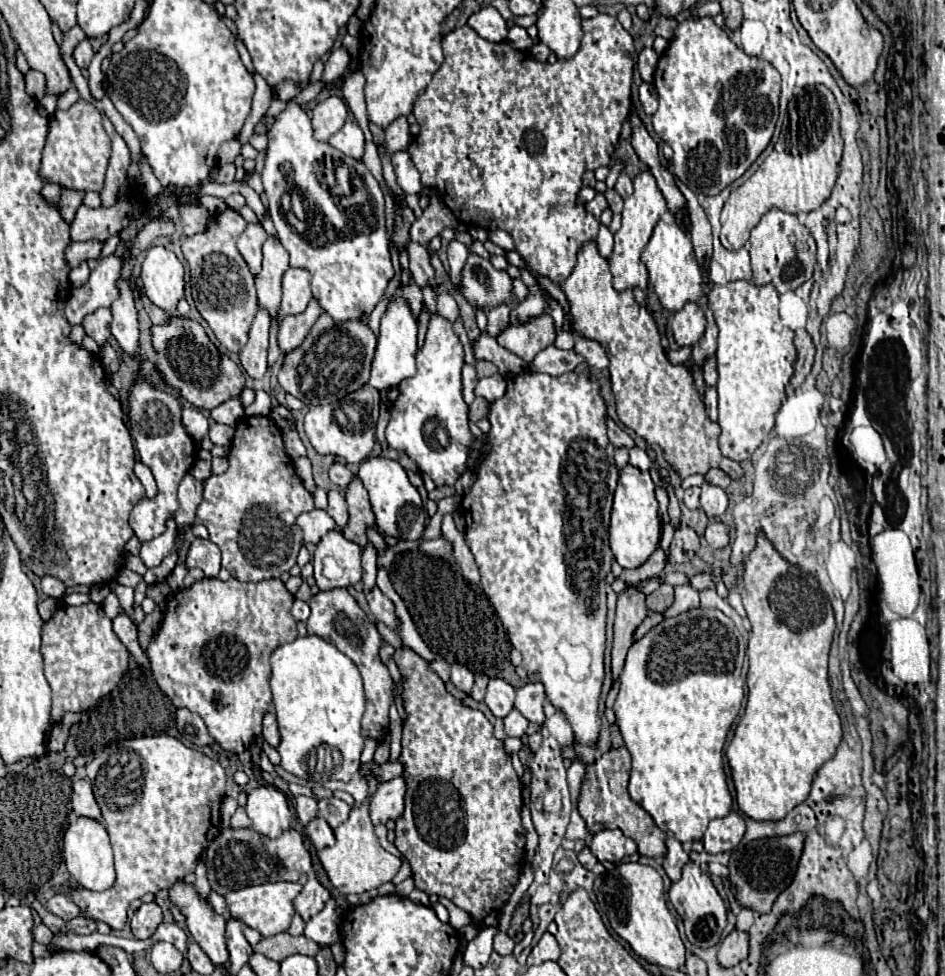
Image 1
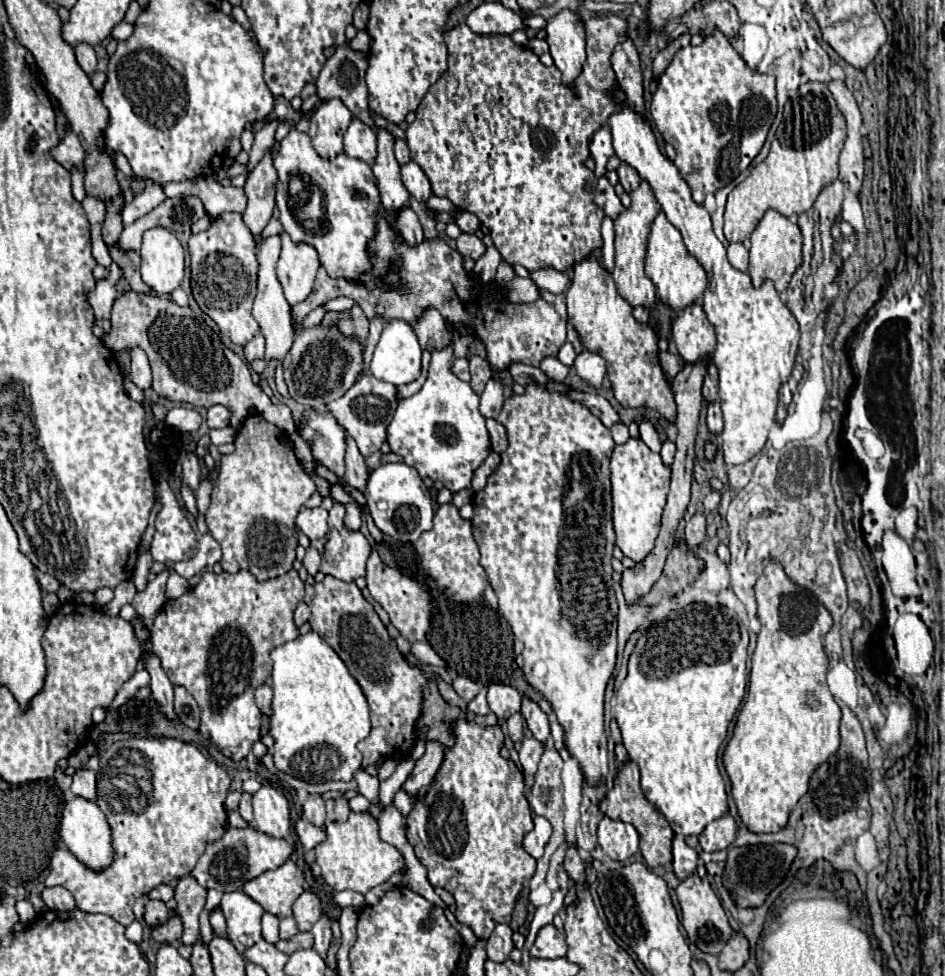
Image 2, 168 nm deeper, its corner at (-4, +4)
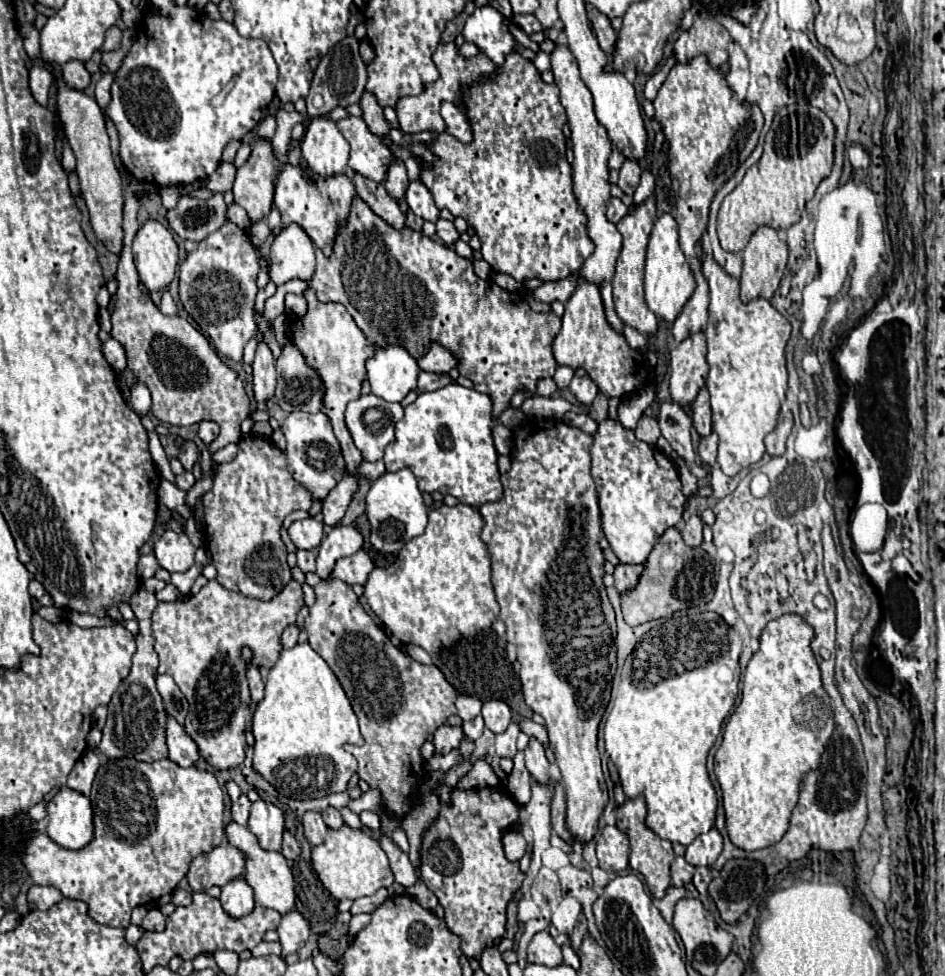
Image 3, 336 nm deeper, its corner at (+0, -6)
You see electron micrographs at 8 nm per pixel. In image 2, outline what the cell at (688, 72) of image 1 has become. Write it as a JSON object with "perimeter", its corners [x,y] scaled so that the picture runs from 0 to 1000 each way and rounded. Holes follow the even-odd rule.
{"perimeter":[[[758,31],[741,47],[724,47],[713,55],[709,68],[696,82],[696,92],[692,94],[688,117],[703,143],[715,152],[713,168],[732,193],[732,205],[743,209],[747,199],[772,189],[785,174],[794,170],[798,160],[804,156],[821,119],[821,82],[817,78],[794,72],[781,53],[772,47],[770,39]]]}

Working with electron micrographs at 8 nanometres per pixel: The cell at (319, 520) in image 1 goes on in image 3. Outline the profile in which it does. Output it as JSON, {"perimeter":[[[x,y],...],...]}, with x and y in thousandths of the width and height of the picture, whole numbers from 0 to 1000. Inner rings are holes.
{"perimeter":[[[324,531],[324,533],[315,533],[307,539],[305,543],[309,555],[313,557],[313,561],[317,564],[332,564],[339,559],[341,547],[343,547],[343,537],[332,533],[332,531]]]}

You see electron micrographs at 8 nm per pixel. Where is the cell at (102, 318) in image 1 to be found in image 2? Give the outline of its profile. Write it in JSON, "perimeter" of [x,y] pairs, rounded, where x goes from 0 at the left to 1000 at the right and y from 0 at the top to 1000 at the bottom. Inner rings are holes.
{"perimeter":[[[133,299],[123,305],[119,316],[119,340],[108,344],[108,350],[121,359],[150,357],[159,369],[163,383],[163,402],[182,412],[199,412],[203,416],[235,414],[246,422],[243,436],[252,441],[262,427],[262,418],[273,416],[273,422],[298,443],[313,443],[308,420],[301,414],[290,416],[286,408],[265,387],[262,373],[239,357],[231,342],[201,314],[193,316],[178,305],[163,301]]]}

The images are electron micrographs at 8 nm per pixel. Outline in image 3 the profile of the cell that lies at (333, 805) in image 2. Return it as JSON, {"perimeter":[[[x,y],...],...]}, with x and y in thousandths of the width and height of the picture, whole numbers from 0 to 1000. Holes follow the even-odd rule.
{"perimeter":[[[345,828],[345,830],[341,832],[341,838],[343,838],[345,846],[347,846],[347,848],[353,848],[353,850],[364,844],[364,840],[362,840],[362,836],[360,836],[360,832],[358,832],[356,828]]]}

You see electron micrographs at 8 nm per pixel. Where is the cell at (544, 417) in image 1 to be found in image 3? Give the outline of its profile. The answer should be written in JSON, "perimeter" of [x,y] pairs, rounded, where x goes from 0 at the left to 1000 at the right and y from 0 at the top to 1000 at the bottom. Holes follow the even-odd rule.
{"perimeter":[[[580,430],[574,438],[562,438],[561,441],[552,440],[546,445],[544,453],[544,461],[540,465],[542,471],[542,480],[531,486],[531,498],[533,498],[533,508],[527,514],[514,514],[510,516],[506,523],[512,531],[512,541],[510,541],[510,555],[514,557],[519,570],[521,570],[521,598],[523,598],[523,607],[525,607],[525,615],[529,621],[529,629],[527,633],[535,639],[535,654],[538,658],[544,658],[548,662],[548,678],[550,678],[550,699],[552,699],[552,709],[554,709],[554,717],[557,721],[574,732],[574,736],[578,738],[578,748],[582,754],[582,762],[586,766],[588,773],[588,781],[590,787],[595,791],[595,805],[599,807],[599,820],[601,820],[601,832],[599,832],[599,840],[601,840],[601,850],[605,852],[605,857],[610,857],[610,861],[614,863],[622,863],[626,861],[626,857],[633,850],[633,838],[639,832],[639,826],[643,822],[643,809],[639,803],[639,793],[635,787],[635,770],[631,764],[631,752],[633,752],[633,742],[637,738],[637,732],[641,727],[641,721],[646,717],[646,705],[648,705],[648,695],[652,689],[652,633],[650,633],[650,623],[641,611],[641,602],[639,602],[639,568],[635,561],[635,553],[639,551],[637,545],[637,535],[635,535],[635,520],[633,520],[633,504],[631,504],[631,496],[629,490],[624,486],[624,459],[629,455],[629,449],[624,445],[618,445],[614,439],[599,434],[599,432],[588,432]]]}

